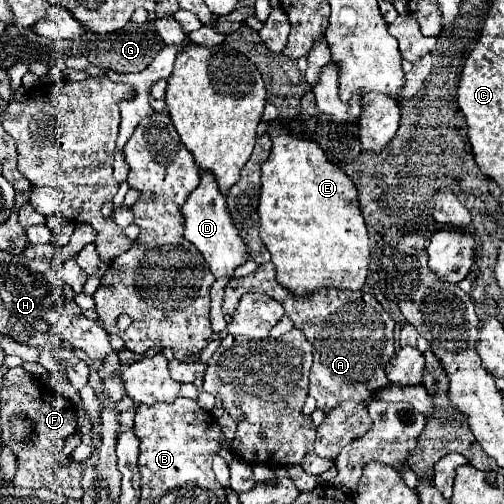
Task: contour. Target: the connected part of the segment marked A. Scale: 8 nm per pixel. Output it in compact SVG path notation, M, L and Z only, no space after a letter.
M266 263L260 265L252 275L232 279L226 285L222 303L224 313L232 316L241 296L249 291L266 293L282 303L286 317L290 317L294 327L302 329L306 339L312 343L314 365L310 371L308 395L316 399L318 409L324 413L330 413L342 401L356 401L368 407L374 401L374 395L378 395L382 387L390 385L386 365L390 359L394 359L394 321L370 293L322 289L312 295L298 297L280 287L274 265Z

